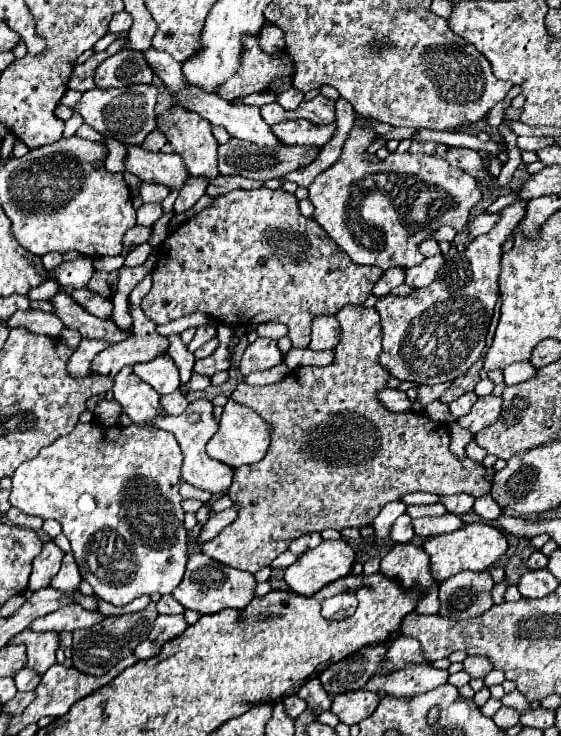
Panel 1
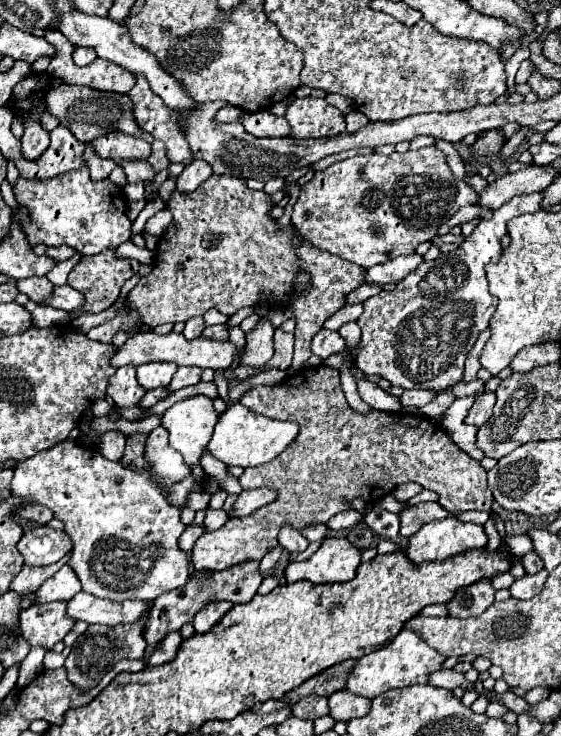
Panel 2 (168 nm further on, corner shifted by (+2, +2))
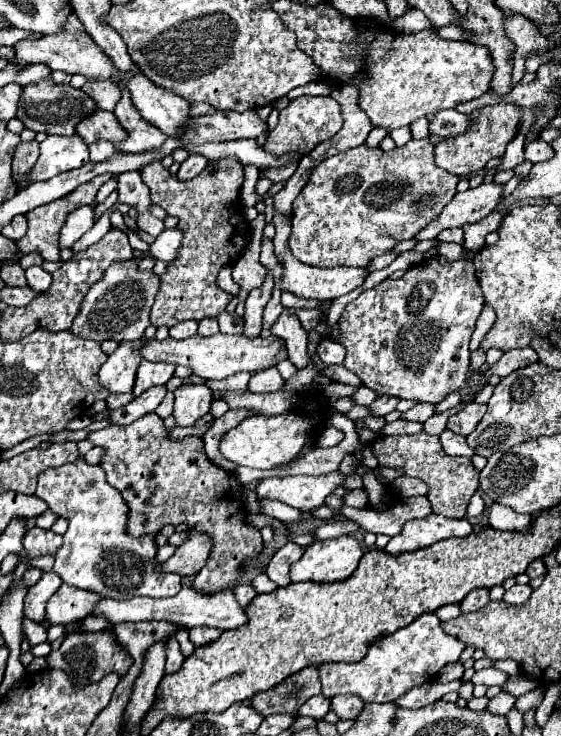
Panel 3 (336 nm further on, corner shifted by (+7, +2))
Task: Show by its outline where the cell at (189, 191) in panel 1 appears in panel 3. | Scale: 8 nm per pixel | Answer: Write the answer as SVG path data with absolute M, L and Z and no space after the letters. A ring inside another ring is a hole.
M189 155L189 159L181 163L177 177L181 177L181 181L187 181L187 179L199 175L205 167L207 167L205 157L201 157L201 155Z

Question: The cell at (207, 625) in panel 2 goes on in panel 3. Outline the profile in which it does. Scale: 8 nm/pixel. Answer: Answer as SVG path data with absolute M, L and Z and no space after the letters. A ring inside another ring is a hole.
M193 627L193 629L189 629L189 637L197 647L215 641L219 635L221 635L221 629L213 629L213 627Z

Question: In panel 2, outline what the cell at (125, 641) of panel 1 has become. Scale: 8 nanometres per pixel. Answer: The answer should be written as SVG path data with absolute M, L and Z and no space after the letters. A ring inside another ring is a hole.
M144 615L140 621L132 623L132 625L116 625L116 627L102 627L102 625L90 625L88 631L78 637L78 641L72 645L70 655L66 657L66 671L68 671L68 679L76 689L82 691L90 691L94 685L98 685L98 681L120 661L120 659L142 659L144 657L144 649L146 649L146 641L142 635L142 629L148 621L148 615Z

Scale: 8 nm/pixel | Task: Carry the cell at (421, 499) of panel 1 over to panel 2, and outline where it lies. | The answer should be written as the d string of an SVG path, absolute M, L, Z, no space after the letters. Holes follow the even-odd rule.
M402 483L402 485L398 485L394 491L392 491L392 495L398 499L398 501L408 501L410 497L414 497L416 493L420 493L422 491L422 487L418 485L418 483Z

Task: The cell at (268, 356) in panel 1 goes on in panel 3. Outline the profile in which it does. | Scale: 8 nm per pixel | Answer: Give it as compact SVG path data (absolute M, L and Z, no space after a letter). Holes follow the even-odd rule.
M271 273L267 275L265 283L259 289L253 289L245 301L245 315L243 315L243 335L245 337L259 337L261 333L261 319L263 319L263 309L271 297L273 289L273 277Z

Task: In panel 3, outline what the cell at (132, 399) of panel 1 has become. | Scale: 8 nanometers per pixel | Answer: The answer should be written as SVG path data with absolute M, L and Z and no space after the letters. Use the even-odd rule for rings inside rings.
M141 341L121 343L113 355L99 369L99 385L109 393L131 393L135 383L135 373L141 363L137 357L137 345Z

